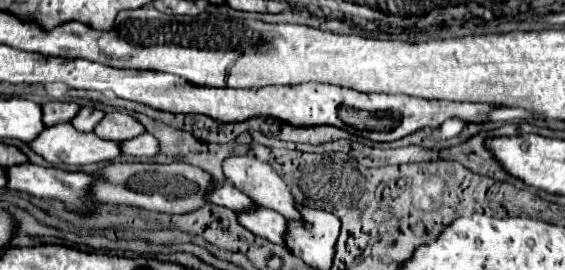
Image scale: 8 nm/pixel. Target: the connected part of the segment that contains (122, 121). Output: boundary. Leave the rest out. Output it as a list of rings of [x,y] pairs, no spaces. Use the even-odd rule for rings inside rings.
[[[113,111],[107,113],[93,129],[93,133],[97,133],[97,137],[109,139],[109,141],[125,141],[125,139],[133,139],[137,135],[141,135],[141,123],[137,119],[133,119],[127,113],[121,111]]]

